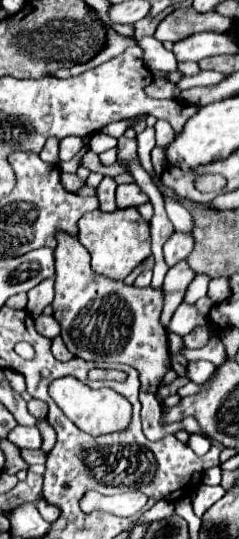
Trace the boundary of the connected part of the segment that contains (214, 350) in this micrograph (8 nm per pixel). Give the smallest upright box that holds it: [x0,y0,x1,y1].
[181,337,223,367]

